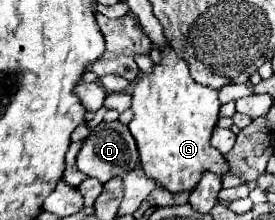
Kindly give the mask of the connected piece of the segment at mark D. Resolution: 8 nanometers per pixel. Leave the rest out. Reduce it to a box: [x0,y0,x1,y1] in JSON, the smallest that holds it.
[76,121,138,183]

